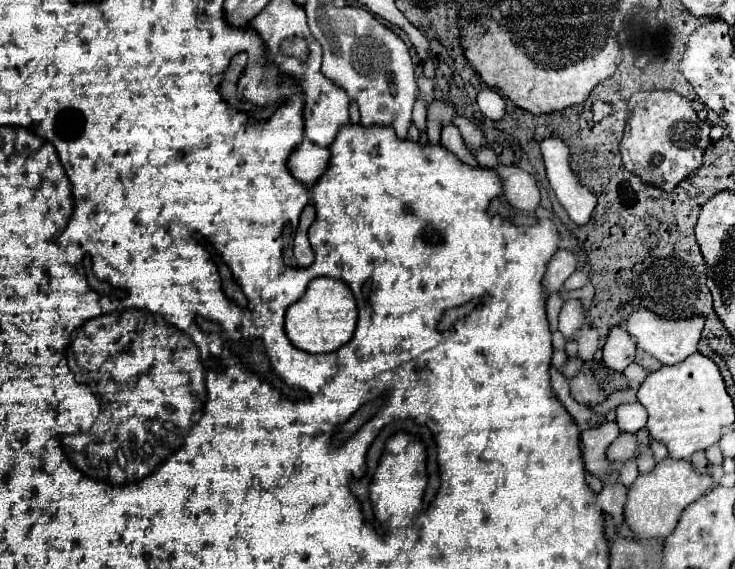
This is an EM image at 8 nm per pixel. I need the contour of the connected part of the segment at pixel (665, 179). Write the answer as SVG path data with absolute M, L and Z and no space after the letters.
M642 91L628 101L630 117L620 141L622 163L644 183L672 191L682 179L702 165L704 151L710 147L710 125L702 123L690 103L676 91Z

